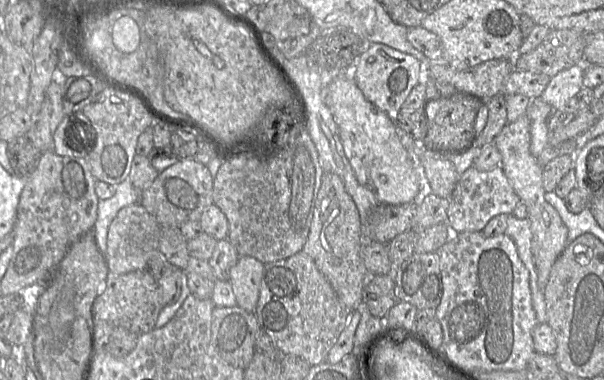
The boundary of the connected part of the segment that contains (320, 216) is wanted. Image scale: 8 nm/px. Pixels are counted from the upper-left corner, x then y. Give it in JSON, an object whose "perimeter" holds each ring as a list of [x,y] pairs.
{"perimeter":[[[323,173],[313,218],[303,251],[315,262],[330,282],[339,300],[351,311],[362,301],[363,288],[369,278],[361,257],[362,225],[357,207],[346,192],[343,181],[334,173]]]}

